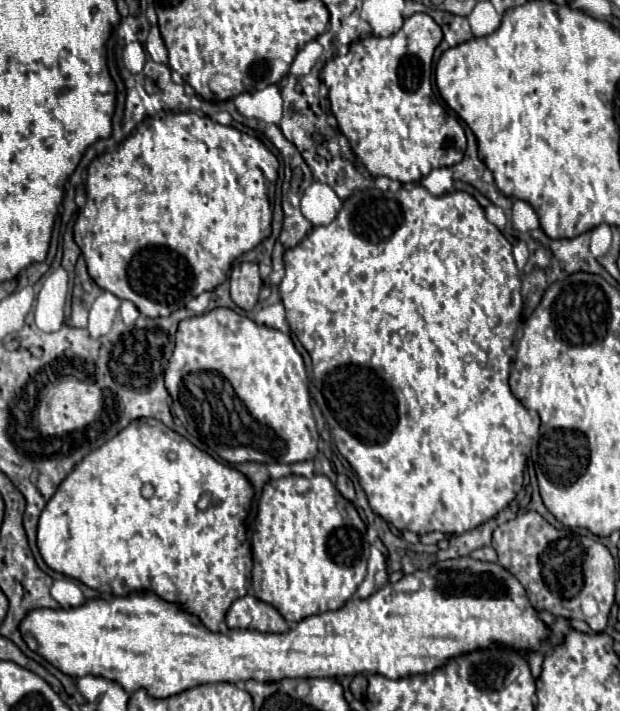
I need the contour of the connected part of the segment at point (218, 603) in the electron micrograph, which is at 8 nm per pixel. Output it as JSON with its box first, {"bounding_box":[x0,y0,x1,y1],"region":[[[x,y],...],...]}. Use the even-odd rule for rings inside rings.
{"bounding_box":[37,419,253,633],"region":[[[137,419],[99,449],[85,455],[65,477],[39,517],[37,547],[43,561],[57,573],[109,595],[113,595],[113,587],[115,595],[141,589],[153,591],[163,601],[177,603],[181,611],[199,617],[209,631],[217,633],[231,603],[243,597],[249,587],[253,561],[249,541],[245,541],[243,519],[247,517],[251,497],[253,487],[243,473],[217,463],[161,421]],[[145,483],[155,487],[149,499],[141,495]],[[203,493],[213,493],[213,497],[209,507],[199,511],[195,503]]]}

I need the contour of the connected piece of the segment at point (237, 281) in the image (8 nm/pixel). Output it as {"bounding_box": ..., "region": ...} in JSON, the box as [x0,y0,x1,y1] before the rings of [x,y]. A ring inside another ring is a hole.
{"bounding_box":[231,263,261,311],"region":[[[241,263],[231,271],[231,299],[243,311],[251,311],[259,299],[261,277],[257,263]]]}

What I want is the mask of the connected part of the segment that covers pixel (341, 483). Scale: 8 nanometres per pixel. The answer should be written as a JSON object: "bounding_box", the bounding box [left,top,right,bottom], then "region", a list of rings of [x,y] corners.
{"bounding_box":[335,475,357,503],"region":[[[339,475],[339,477],[337,477],[337,483],[335,483],[335,485],[337,485],[337,489],[341,491],[341,495],[343,495],[345,499],[349,499],[351,503],[355,503],[355,501],[357,501],[357,495],[355,495],[353,483],[351,483],[351,481],[349,481],[349,479],[345,477],[345,475]]]}

